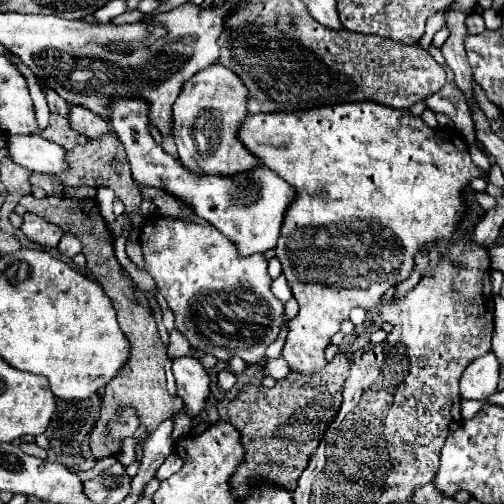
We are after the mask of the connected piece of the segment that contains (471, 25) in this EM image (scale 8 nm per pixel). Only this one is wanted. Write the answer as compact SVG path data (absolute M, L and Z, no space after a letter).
M473 14L470 16L466 24L468 24L468 32L471 35L478 35L486 30L483 17L479 14Z

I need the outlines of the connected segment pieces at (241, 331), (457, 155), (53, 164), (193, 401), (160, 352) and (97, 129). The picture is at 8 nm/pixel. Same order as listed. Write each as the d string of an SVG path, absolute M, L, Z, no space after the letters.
M150 216L144 222L140 246L150 276L156 280L160 292L176 316L176 328L188 338L192 348L212 354L224 362L234 356L240 356L248 364L260 364L264 360L264 350L278 338L280 328L286 322L284 304L270 290L272 278L268 274L268 260L264 254L240 258L240 252L236 246L232 246L232 240L224 238L224 234L220 234L220 230L214 226L160 216Z
M348 102L348 104L334 104L334 106L320 106L312 110L300 110L300 112L270 112L270 114L256 114L248 116L246 122L240 126L240 140L244 146L254 152L264 166L274 170L280 178L284 178L288 184L292 184L298 192L296 202L286 212L280 240L276 244L276 258L282 262L282 272L288 278L288 284L292 288L294 298L300 304L298 314L288 322L288 336L282 348L282 358L288 362L288 366L294 372L304 372L310 374L314 370L322 370L328 360L324 356L330 338L340 330L340 324L348 320L350 310L360 306L364 310L376 310L382 302L384 292L394 288L398 282L404 282L410 278L414 270L414 256L420 254L422 250L432 250L436 244L448 244L460 222L468 214L468 204L466 204L466 188L474 178L486 178L488 172L480 170L468 152L466 142L460 138L460 134L450 132L450 130L432 130L430 126L424 124L420 116L414 116L410 110L392 110L390 106L380 106L376 102Z
M8 136L10 156L30 172L60 174L66 166L66 148L44 136Z
M182 356L172 360L172 372L178 386L178 396L184 400L184 408L190 416L198 416L204 410L204 402L210 394L210 376L202 362L194 356Z
M28 194L28 196L22 196L20 204L28 212L34 212L34 214L46 218L48 222L54 222L64 232L74 234L82 242L82 246L84 246L82 254L88 260L88 270L102 284L104 292L112 300L112 304L118 312L120 328L126 334L126 338L130 340L130 346L132 346L130 360L120 370L120 374L112 382L108 382L106 394L102 398L100 420L90 434L90 450L96 458L116 456L122 450L122 442L112 442L112 438L108 438L108 434L104 434L104 426L108 426L108 418L116 418L116 410L120 410L120 406L132 406L136 410L136 416L140 418L140 424L144 424L148 432L154 432L164 420L168 420L170 416L174 416L182 408L182 400L176 396L170 396L166 390L166 374L164 374L166 346L162 344L162 340L158 336L154 316L134 300L132 284L124 276L122 266L114 256L114 246L112 246L114 240L110 236L110 230L108 230L104 218L100 216L100 208L98 208L96 200L72 200L72 198L64 198L64 196L46 196L46 198L38 200L32 194Z
M72 106L68 120L70 120L70 128L86 138L96 138L96 136L112 130L108 120L100 118L98 114L92 114L90 110L84 110L82 106Z

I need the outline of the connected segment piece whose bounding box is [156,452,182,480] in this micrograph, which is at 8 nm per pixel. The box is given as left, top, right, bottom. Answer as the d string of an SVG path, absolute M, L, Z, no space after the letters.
M172 452L172 454L164 460L164 464L156 470L156 478L158 478L158 480L166 480L166 478L170 478L172 474L176 474L180 468L182 468L182 460L178 458L178 454Z

